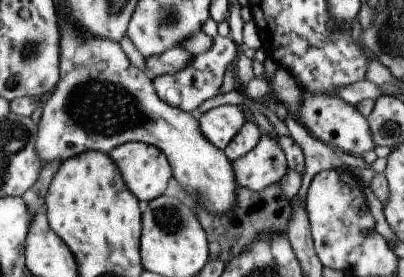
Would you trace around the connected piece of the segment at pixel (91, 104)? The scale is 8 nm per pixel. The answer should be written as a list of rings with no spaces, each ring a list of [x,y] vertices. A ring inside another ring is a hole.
[[[57,17],[57,27],[59,28],[59,77],[54,88],[42,100],[42,112],[37,123],[37,135],[35,140],[35,151],[37,152],[38,158],[41,160],[41,164],[52,163],[53,160],[62,162],[64,159],[86,151],[107,153],[109,150],[112,150],[112,148],[117,147],[122,143],[130,141],[141,142],[155,146],[158,150],[160,150],[160,152],[162,152],[162,154],[164,154],[166,160],[171,166],[172,177],[176,180],[181,189],[187,189],[188,191],[196,192],[196,194],[201,193],[202,197],[205,194],[208,194],[208,196],[210,196],[210,204],[212,204],[212,208],[209,208],[209,211],[213,212],[213,214],[216,213],[217,215],[226,212],[226,210],[231,207],[231,204],[234,203],[233,200],[235,199],[237,190],[240,187],[238,187],[233,180],[231,161],[225,157],[225,154],[219,148],[216,148],[213,144],[204,140],[202,133],[198,128],[197,119],[194,119],[194,117],[186,111],[163,103],[154,92],[151,80],[146,77],[142,70],[139,70],[130,64],[126,54],[120,49],[120,45],[118,45],[116,41],[100,39],[98,37],[93,37],[92,35],[85,37],[72,23],[67,23],[62,17]]]

